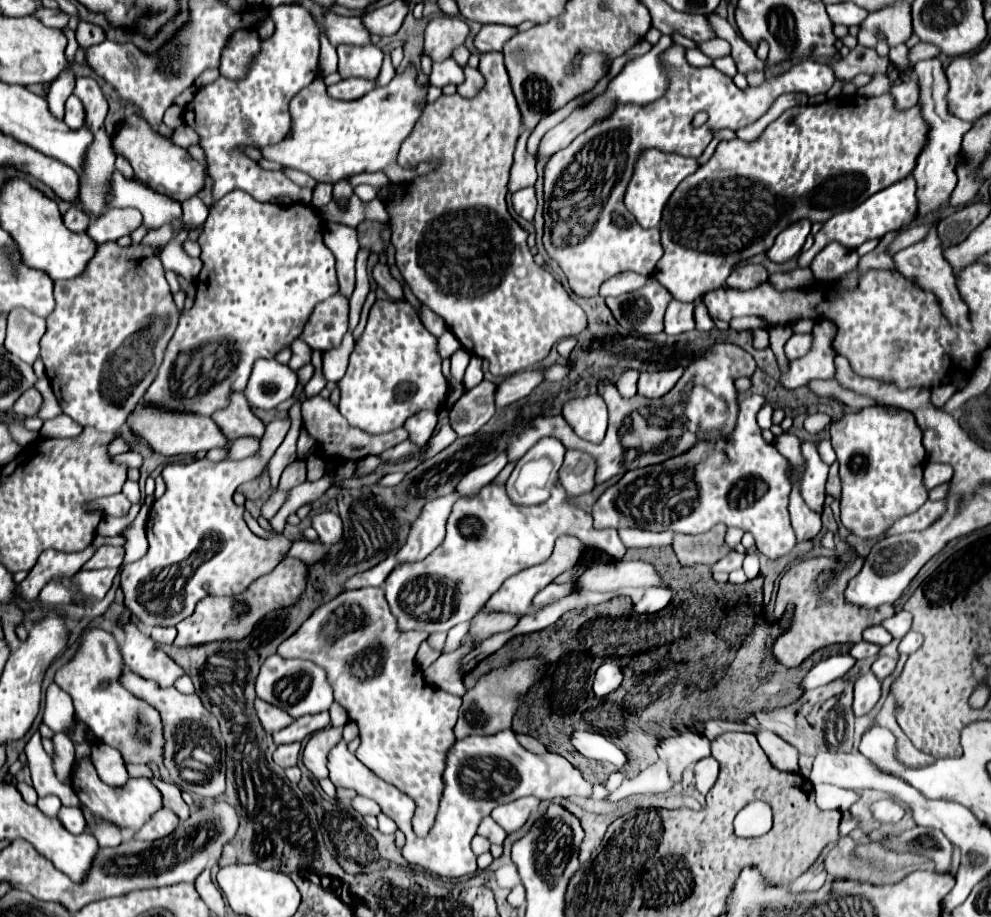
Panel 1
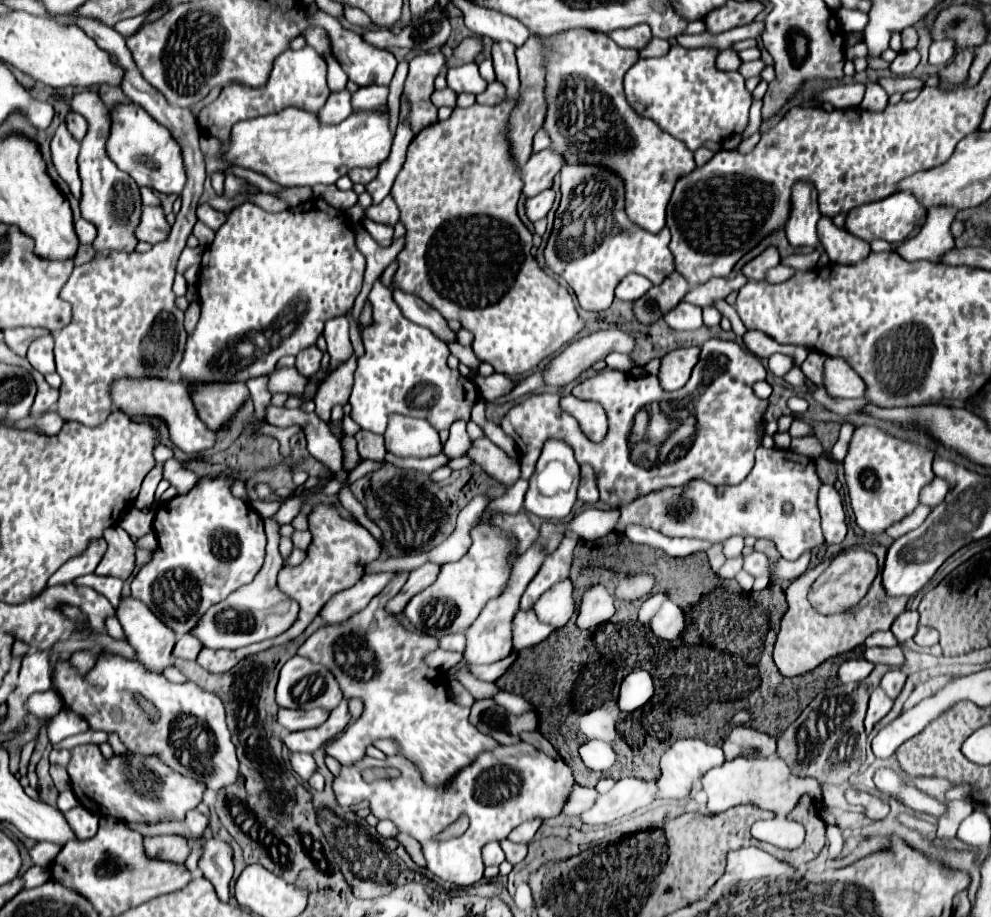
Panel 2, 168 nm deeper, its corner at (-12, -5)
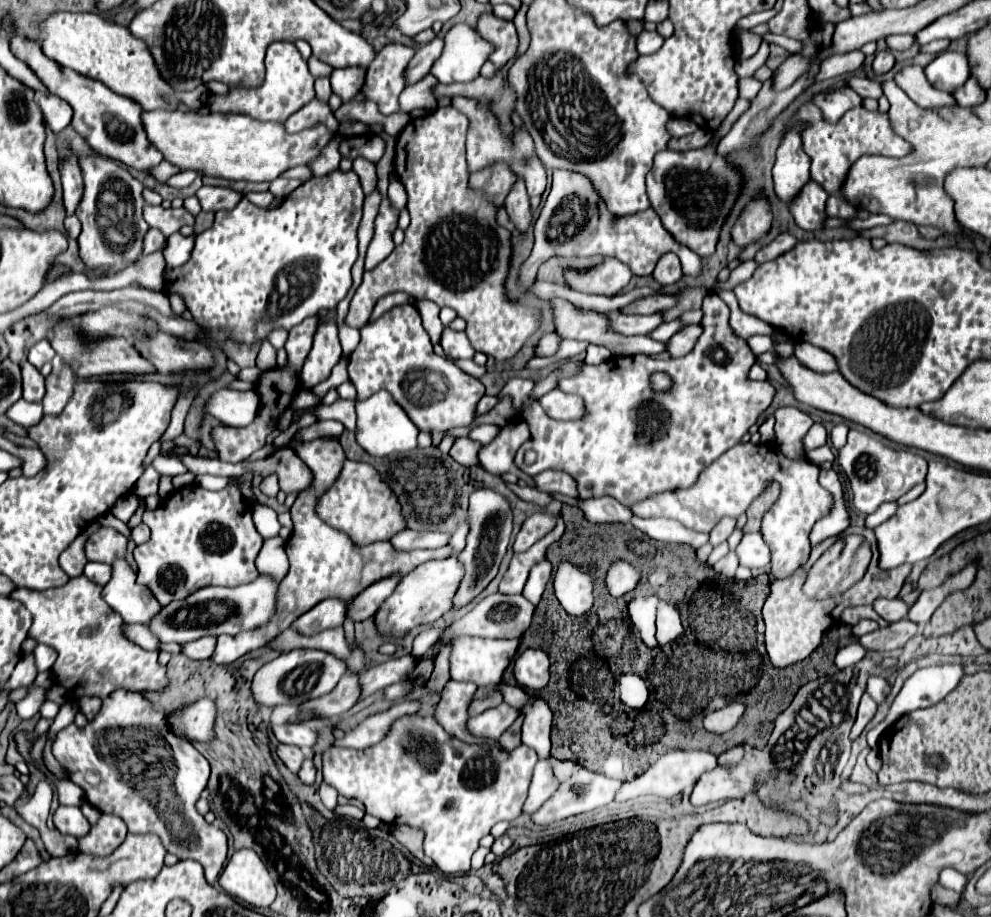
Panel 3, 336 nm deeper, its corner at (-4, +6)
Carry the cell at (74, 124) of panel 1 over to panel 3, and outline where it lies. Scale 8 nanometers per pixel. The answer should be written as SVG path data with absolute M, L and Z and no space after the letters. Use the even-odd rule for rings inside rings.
M40 93L38 99L40 99L40 109L44 113L44 121L54 133L60 133L62 129L66 129L66 125L70 125L72 107L66 101L48 93Z

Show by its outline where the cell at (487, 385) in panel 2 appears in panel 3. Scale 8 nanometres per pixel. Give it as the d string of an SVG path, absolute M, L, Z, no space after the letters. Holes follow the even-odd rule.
M556 332L542 337L537 347L534 347L534 357L552 356L558 351L560 341L561 337Z

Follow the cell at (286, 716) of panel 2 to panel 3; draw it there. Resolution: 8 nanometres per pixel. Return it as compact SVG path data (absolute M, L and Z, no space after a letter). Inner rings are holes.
M346 675L340 679L336 689L328 693L328 697L308 701L300 705L300 709L314 709L326 717L340 717L342 713L352 709L358 699L360 699L360 681L356 675Z

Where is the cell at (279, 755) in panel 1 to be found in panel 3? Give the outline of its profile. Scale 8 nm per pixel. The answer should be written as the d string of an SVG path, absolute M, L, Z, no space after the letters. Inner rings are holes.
M278 745L278 749L276 749L276 753L278 753L278 757L282 759L282 763L292 771L292 773L298 773L298 769L300 769L300 765L302 765L302 761L304 761L304 755L302 755L302 751L298 749L298 747L292 747L292 745Z

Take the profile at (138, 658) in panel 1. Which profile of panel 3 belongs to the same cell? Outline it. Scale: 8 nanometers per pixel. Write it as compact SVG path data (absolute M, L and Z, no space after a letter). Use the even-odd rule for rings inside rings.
M114 559L112 579L102 589L102 597L126 623L146 623L160 611L150 589L136 583L136 573L126 559Z

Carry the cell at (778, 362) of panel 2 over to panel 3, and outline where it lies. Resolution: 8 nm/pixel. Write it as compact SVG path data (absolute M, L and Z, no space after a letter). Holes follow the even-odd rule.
M752 335L752 337L748 337L748 347L752 349L754 355L760 355L764 351L772 351L774 343L766 335Z

